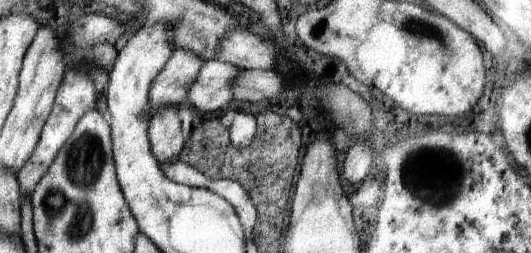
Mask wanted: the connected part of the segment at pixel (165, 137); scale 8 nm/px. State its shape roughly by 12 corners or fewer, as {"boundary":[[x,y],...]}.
{"boundary":[[178,109],[152,114],[148,138],[159,164],[179,160],[184,150]]}

